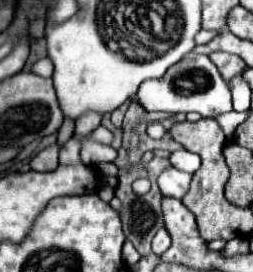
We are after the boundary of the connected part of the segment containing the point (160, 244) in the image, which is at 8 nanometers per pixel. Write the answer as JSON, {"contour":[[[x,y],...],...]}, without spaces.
{"contour":[[[160,228],[158,234],[156,234],[154,240],[152,240],[152,252],[160,256],[160,254],[164,254],[168,248],[170,248],[170,236],[168,236],[168,232],[166,232],[164,228]]]}

